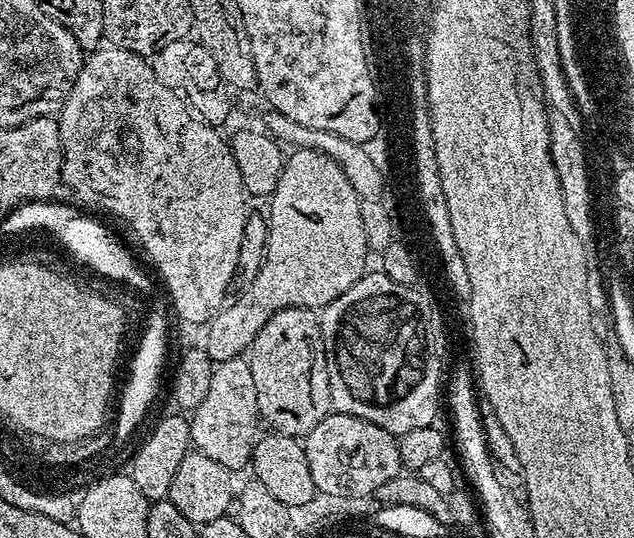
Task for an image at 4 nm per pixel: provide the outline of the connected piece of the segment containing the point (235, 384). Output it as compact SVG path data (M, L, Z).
M246 358L230 359L213 366L213 377L209 377L209 394L195 411L190 412L191 442L194 450L200 451L205 457L211 457L223 467L236 469L246 468L251 461L251 450L255 448L257 434L255 430L261 427L259 410L257 409L257 392L253 385L253 373L249 373Z

